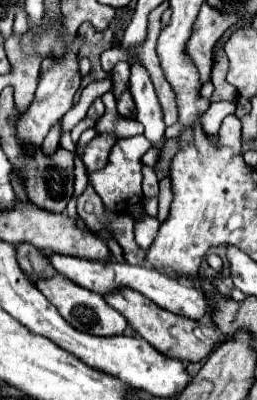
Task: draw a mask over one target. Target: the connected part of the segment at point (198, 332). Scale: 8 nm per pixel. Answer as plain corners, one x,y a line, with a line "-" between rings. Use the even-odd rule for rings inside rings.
119,287
117,291
109,293
105,301
127,319
127,323
133,327
135,333
139,333
155,349
159,349
161,353
169,357
175,357
181,361
199,361
207,357
213,351
213,347
217,347
223,341
223,335
219,335
213,325
207,325
205,321
193,321
193,319
175,315
171,311
163,311
159,305
151,303
151,299
147,299
145,295
131,291
131,287

